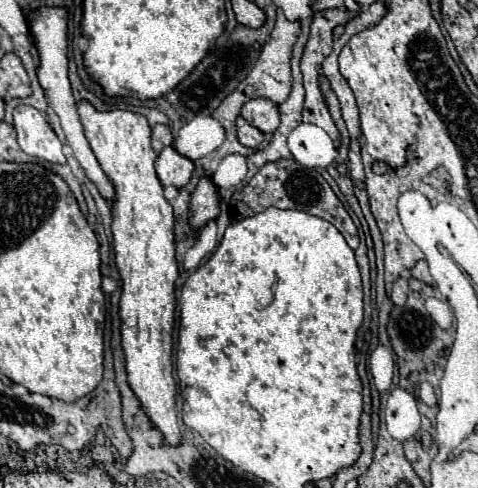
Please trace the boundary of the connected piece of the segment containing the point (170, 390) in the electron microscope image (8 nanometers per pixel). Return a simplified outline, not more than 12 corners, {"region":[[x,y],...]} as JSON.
{"region":[[77,109],[111,207],[129,385],[167,443],[175,417],[173,207],[151,127]]}

